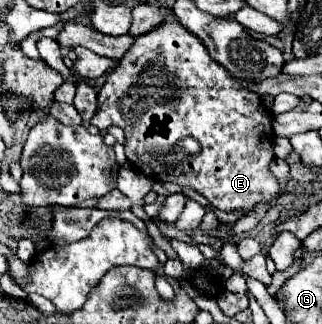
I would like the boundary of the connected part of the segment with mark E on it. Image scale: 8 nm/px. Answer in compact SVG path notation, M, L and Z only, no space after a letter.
M167 17L163 25L159 25L157 29L153 29L151 33L147 35L141 35L135 39L133 47L129 49L129 53L125 53L125 57L121 59L121 63L107 75L107 81L105 85L101 87L99 95L97 95L97 113L95 117L91 119L91 125L99 127L101 131L105 131L107 127L111 125L117 125L125 131L125 153L127 153L127 159L131 161L131 165L141 171L143 175L147 175L149 179L153 181L173 181L173 183L179 183L181 187L187 187L187 189L193 189L197 191L199 195L207 197L211 201L211 205L215 205L217 209L221 211L241 211L243 215L251 213L259 203L267 203L275 197L277 193L277 179L271 175L269 171L269 163L273 161L273 129L271 129L271 123L273 123L273 115L269 113L269 109L265 105L261 105L261 97L259 95L253 95L253 91L245 91L235 77L229 75L229 71L225 71L225 67L221 67L219 63L215 63L205 45L201 41L197 41L193 37L193 33L189 33L177 19L173 17Z

